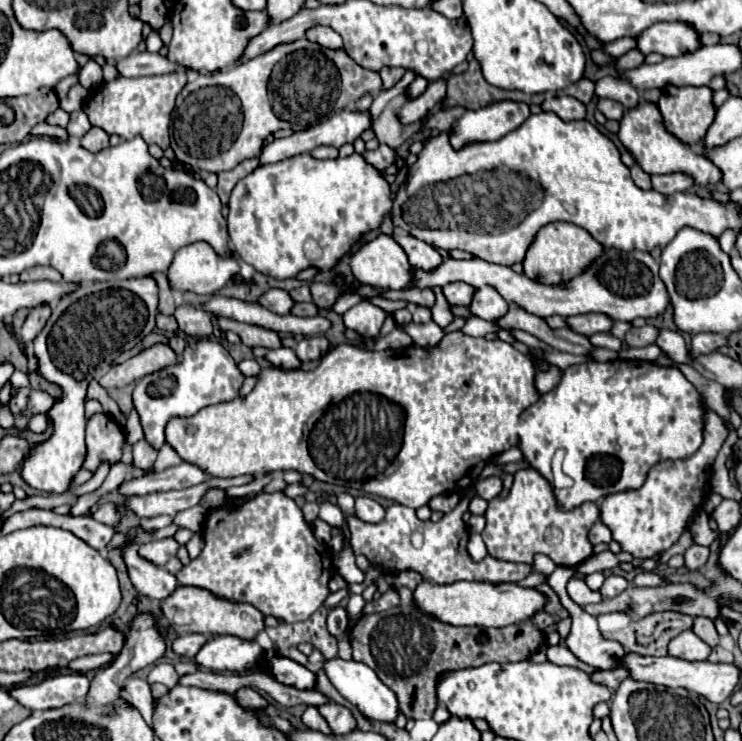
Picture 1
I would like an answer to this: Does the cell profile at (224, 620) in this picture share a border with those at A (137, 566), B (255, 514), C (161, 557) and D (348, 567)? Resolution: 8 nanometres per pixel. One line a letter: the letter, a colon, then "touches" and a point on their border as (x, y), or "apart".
A: touches (170, 593)
B: touches (224, 597)
C: apart
D: apart

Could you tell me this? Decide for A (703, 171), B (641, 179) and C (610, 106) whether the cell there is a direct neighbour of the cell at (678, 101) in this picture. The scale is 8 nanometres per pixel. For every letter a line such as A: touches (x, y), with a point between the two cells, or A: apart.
A: touches (670, 131)
B: apart
C: apart

